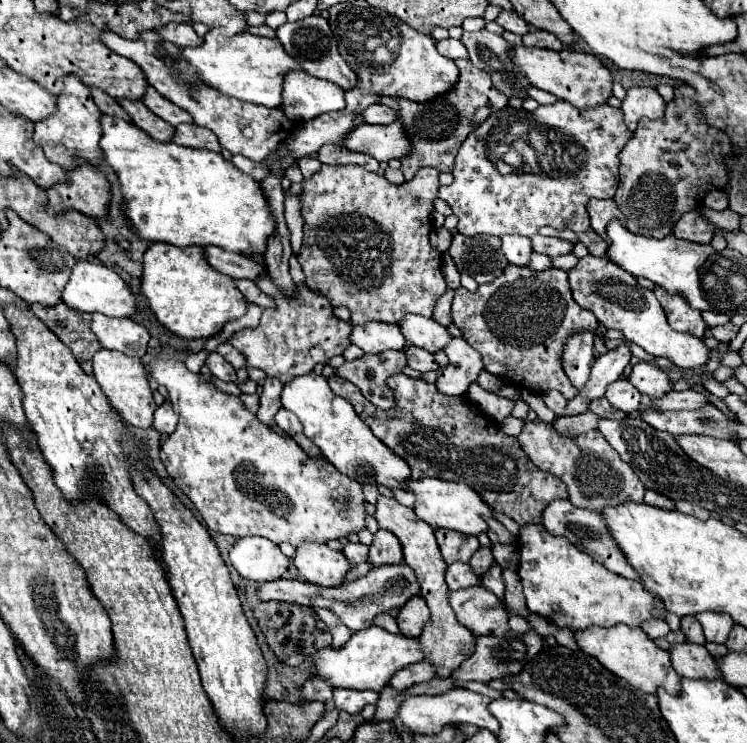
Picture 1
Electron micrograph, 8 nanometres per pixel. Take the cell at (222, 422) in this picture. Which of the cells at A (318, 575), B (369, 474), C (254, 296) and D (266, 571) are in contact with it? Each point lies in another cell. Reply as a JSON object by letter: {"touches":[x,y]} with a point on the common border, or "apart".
{"A":{"touches":[310,543]},"B":{"touches":[340,471]},"C":"apart","D":{"touches":[260,536]}}

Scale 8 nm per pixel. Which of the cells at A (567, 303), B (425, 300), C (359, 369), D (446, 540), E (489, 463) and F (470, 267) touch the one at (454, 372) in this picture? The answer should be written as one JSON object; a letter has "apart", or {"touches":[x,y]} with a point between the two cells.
{"A":{"touches":[476,350]},"B":"apart","C":"apart","D":"apart","E":{"touches":[446,395]},"F":"apart"}

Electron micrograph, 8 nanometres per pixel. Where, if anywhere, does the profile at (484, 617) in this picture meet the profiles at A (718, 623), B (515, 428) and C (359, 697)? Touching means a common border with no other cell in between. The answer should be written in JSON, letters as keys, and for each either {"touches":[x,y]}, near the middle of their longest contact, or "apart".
{"A":"apart","B":"apart","C":"apart"}

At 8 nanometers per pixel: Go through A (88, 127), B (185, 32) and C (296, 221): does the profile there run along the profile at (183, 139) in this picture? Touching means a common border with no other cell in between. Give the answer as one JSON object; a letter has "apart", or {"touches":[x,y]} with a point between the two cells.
{"A":"apart","B":"apart","C":"apart"}

